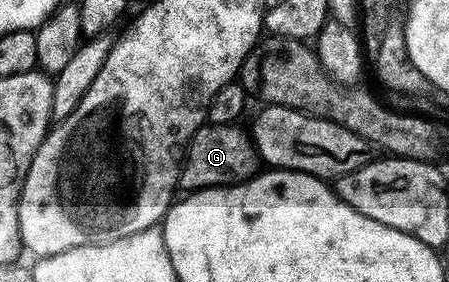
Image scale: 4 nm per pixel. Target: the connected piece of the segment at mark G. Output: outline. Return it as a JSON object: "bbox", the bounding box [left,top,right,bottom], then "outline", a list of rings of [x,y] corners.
{"bbox":[179,124,259,192],"outline":[[[202,124],[197,128],[193,137],[188,141],[183,150],[183,161],[179,166],[179,186],[182,191],[196,192],[210,190],[213,186],[227,186],[235,182],[243,182],[246,178],[252,178],[259,170],[259,159],[253,149],[248,133],[243,134],[236,130],[237,126]]]}

